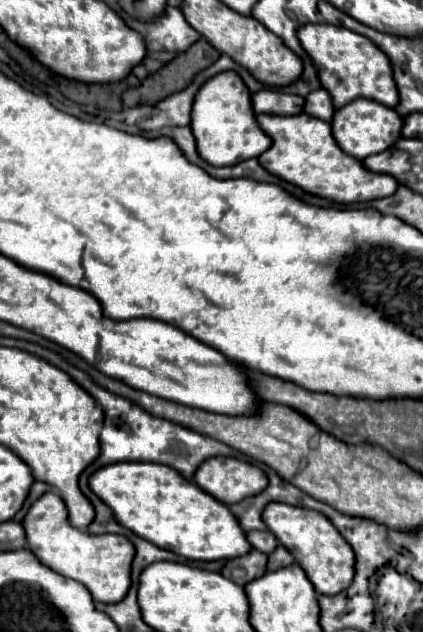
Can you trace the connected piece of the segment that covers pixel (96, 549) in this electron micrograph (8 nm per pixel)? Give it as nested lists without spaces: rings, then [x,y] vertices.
[[[45,492],[33,502],[27,516],[23,518],[23,528],[31,552],[41,564],[49,566],[53,572],[81,582],[93,596],[95,602],[113,604],[123,600],[131,586],[131,560],[135,556],[133,544],[119,534],[91,536],[77,530],[67,520],[67,508],[55,492]]]

